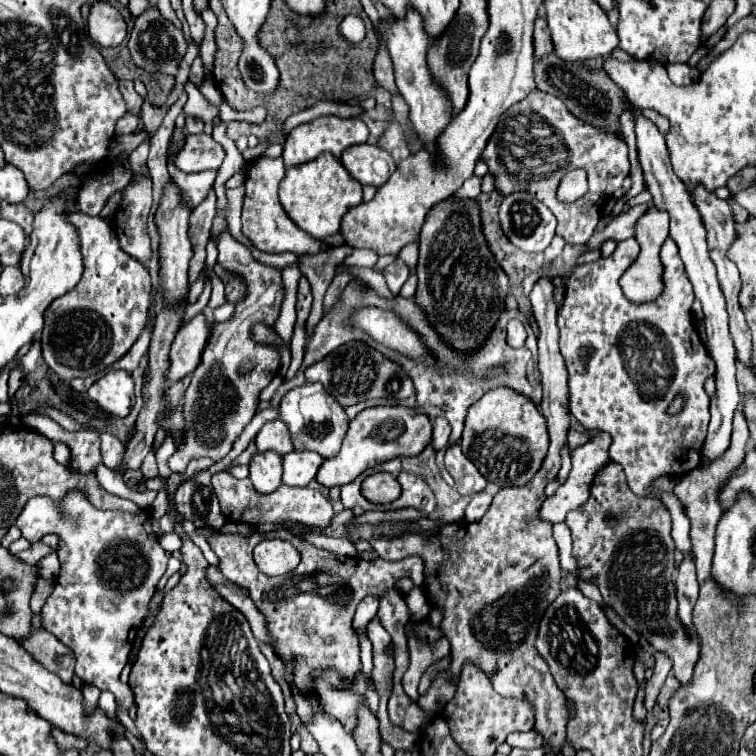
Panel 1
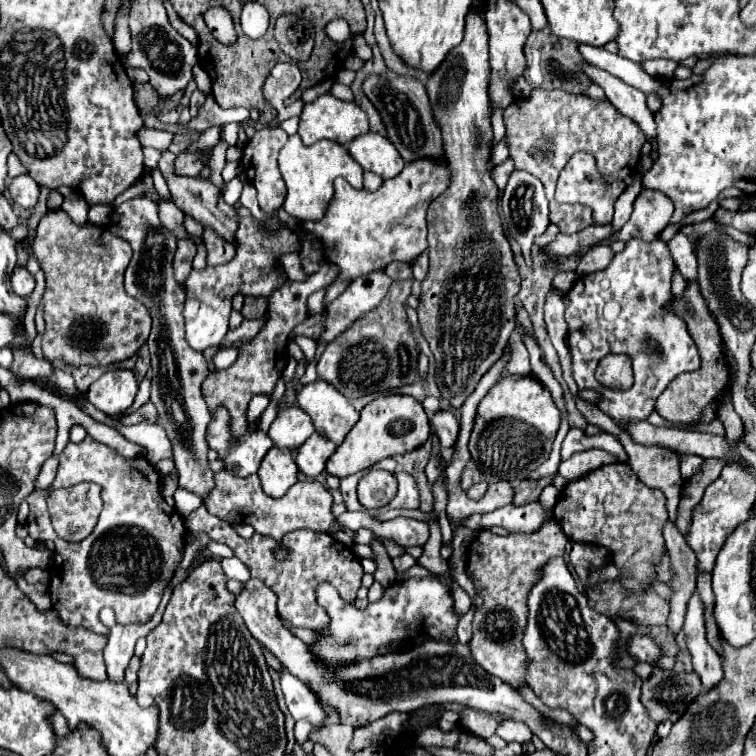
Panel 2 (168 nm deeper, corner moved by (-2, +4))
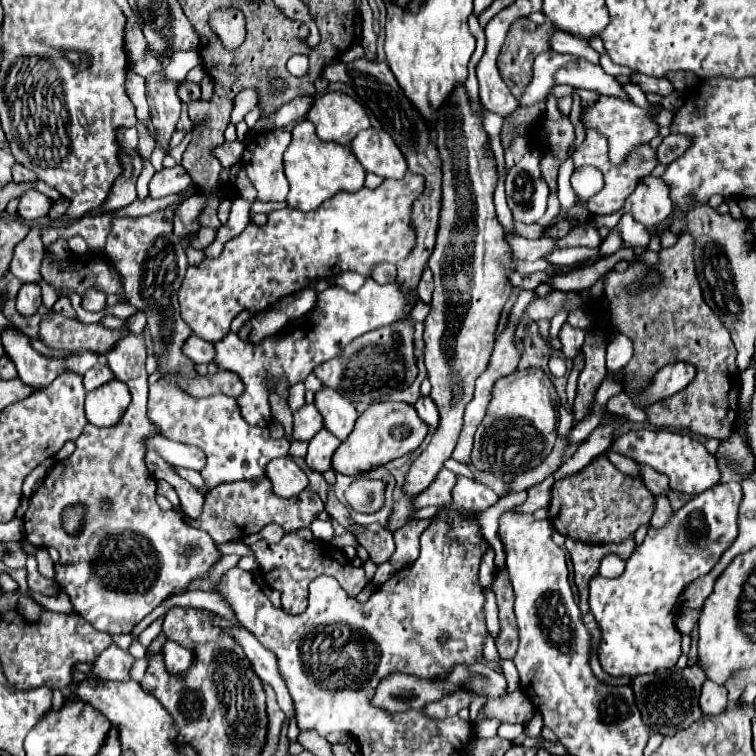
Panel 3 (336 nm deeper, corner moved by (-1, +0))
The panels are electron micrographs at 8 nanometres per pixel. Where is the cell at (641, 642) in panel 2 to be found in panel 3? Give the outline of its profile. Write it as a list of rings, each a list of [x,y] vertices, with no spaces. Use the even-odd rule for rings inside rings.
[[[727,482],[727,484],[717,484],[715,488],[711,488],[711,490],[703,492],[703,494],[699,494],[699,496],[691,498],[683,508],[679,508],[679,510],[673,512],[673,516],[669,518],[669,522],[667,522],[665,526],[661,526],[661,528],[653,528],[653,526],[651,526],[651,528],[649,528],[649,532],[647,532],[643,544],[631,554],[631,558],[627,560],[627,568],[625,568],[625,572],[623,572],[619,578],[609,580],[609,578],[603,578],[603,576],[599,576],[599,574],[591,578],[591,582],[589,582],[589,612],[595,616],[597,626],[599,626],[599,630],[601,630],[599,662],[601,662],[601,668],[603,668],[609,676],[627,676],[627,678],[633,678],[633,676],[639,676],[639,674],[651,674],[651,672],[657,672],[657,670],[661,670],[661,668],[671,668],[671,666],[677,664],[677,660],[679,660],[679,656],[681,656],[681,634],[679,634],[679,630],[677,630],[677,626],[675,626],[675,616],[677,616],[677,612],[679,612],[681,592],[683,592],[695,578],[705,576],[705,574],[717,564],[719,556],[733,544],[733,540],[735,540],[735,536],[737,536],[739,496],[741,496],[739,484],[737,484],[737,482]]]

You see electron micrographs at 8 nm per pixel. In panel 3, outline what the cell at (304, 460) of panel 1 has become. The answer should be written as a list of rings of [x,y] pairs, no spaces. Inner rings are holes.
[[[321,428],[309,442],[309,452],[305,458],[307,466],[315,472],[331,470],[331,458],[339,444],[339,438],[335,438],[327,428]]]

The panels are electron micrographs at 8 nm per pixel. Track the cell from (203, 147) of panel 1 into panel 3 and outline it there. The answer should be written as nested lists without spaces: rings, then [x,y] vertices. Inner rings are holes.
[[[183,166],[175,168],[163,168],[161,172],[155,172],[155,176],[149,182],[149,194],[151,198],[165,198],[171,194],[179,194],[189,186],[191,178]]]

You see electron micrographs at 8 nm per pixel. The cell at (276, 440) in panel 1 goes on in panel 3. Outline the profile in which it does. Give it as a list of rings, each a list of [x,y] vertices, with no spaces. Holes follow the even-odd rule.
[[[305,404],[297,412],[293,412],[293,416],[295,416],[295,440],[311,440],[323,428],[323,418],[315,404]]]

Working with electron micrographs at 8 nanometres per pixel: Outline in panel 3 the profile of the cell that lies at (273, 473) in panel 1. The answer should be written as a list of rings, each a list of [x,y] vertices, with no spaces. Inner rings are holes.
[[[289,456],[271,460],[267,466],[267,478],[273,482],[273,492],[283,498],[297,496],[309,484],[307,474]]]

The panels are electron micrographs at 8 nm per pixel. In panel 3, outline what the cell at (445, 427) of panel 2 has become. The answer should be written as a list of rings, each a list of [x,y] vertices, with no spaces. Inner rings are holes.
[[[419,396],[413,406],[415,406],[419,418],[421,418],[425,424],[429,424],[431,428],[437,428],[437,424],[439,424],[439,412],[437,412],[437,408],[435,408],[435,402],[433,402],[429,396]]]

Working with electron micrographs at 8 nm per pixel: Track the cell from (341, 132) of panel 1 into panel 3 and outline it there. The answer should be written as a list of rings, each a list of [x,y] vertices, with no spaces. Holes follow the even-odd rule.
[[[335,90],[317,96],[307,118],[317,126],[317,136],[323,142],[337,142],[337,144],[349,144],[359,130],[370,127],[368,112],[363,104],[349,94]]]

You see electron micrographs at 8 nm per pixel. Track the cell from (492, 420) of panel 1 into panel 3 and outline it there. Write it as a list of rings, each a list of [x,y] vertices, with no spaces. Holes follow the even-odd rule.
[[[541,368],[517,370],[495,382],[493,400],[483,424],[475,432],[471,462],[477,470],[521,474],[539,466],[557,440],[557,390]]]

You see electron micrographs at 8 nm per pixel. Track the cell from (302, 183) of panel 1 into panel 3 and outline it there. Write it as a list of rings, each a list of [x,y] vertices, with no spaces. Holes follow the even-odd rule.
[[[307,118],[297,122],[291,134],[293,134],[293,140],[283,156],[285,176],[289,180],[289,196],[287,196],[289,208],[309,212],[309,210],[315,210],[321,202],[335,196],[337,192],[357,192],[363,188],[365,170],[361,162],[355,160],[355,154],[351,148],[335,142],[319,140],[315,134],[315,124],[311,124]]]

